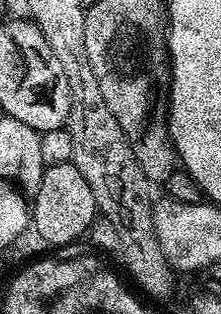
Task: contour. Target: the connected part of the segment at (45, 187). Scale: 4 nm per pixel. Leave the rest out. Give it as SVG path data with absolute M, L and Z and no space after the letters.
M72 160L57 162L46 165L41 182L35 188L35 193L31 198L31 226L37 234L49 246L65 246L68 242L73 242L76 238L81 238L85 234L85 229L93 222L93 217L98 217L99 211L95 204L95 196L91 194L91 188L87 188L87 180L83 180L83 172L75 168Z

